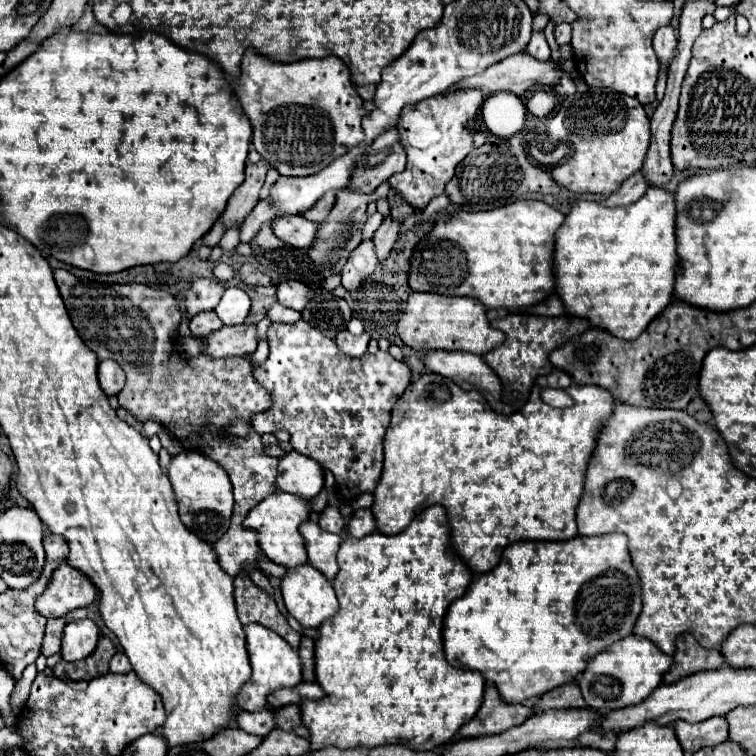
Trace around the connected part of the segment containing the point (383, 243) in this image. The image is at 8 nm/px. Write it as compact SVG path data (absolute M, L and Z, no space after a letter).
M386 217L382 221L382 225L378 227L378 231L374 233L374 243L376 243L376 253L378 253L378 259L384 261L390 251L392 251L392 245L394 241L398 239L398 233L400 233L400 221L394 219L394 217Z

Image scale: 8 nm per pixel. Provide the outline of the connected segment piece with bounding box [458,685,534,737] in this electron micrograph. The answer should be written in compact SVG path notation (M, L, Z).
M486 685L484 701L474 719L470 719L464 727L460 727L460 737L478 737L478 735L494 735L508 731L514 725L524 723L534 711L524 705L504 703L494 685Z

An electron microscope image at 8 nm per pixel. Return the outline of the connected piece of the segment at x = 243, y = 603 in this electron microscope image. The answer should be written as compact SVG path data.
M236 575L234 577L234 601L238 619L242 625L248 623L260 623L276 633L280 633L294 649L300 645L300 633L290 629L284 615L278 611L274 599L264 589L256 587L248 575Z

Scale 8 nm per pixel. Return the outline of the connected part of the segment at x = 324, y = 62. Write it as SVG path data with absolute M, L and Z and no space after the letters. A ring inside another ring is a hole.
M246 51L242 75L232 81L232 87L244 115L250 119L256 151L280 175L316 175L364 141L362 119L370 115L370 111L350 83L350 71L342 59L328 57L276 63L254 51Z

